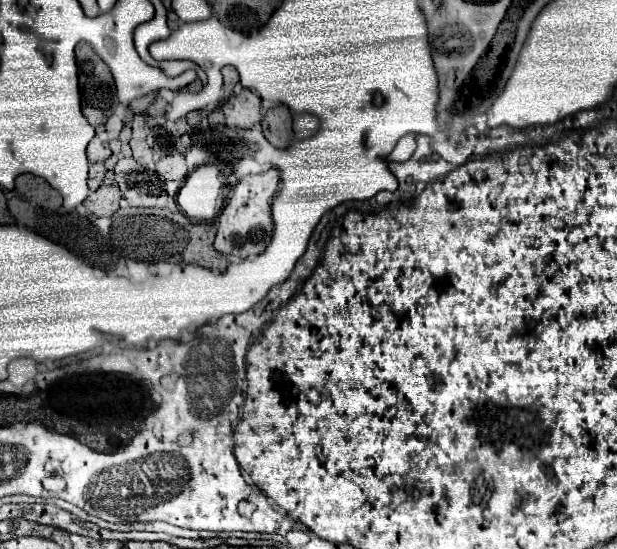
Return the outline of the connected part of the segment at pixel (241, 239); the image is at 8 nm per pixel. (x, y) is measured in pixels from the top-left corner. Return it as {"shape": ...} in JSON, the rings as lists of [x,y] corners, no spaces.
{"shape":[[[270,167],[264,173],[244,175],[236,181],[236,185],[232,185],[230,199],[226,207],[222,209],[222,213],[218,215],[218,231],[214,239],[216,251],[246,259],[246,257],[256,257],[266,249],[266,245],[272,239],[272,231],[274,231],[270,199],[274,197],[278,189],[278,183],[280,183],[280,175],[274,167]]]}

